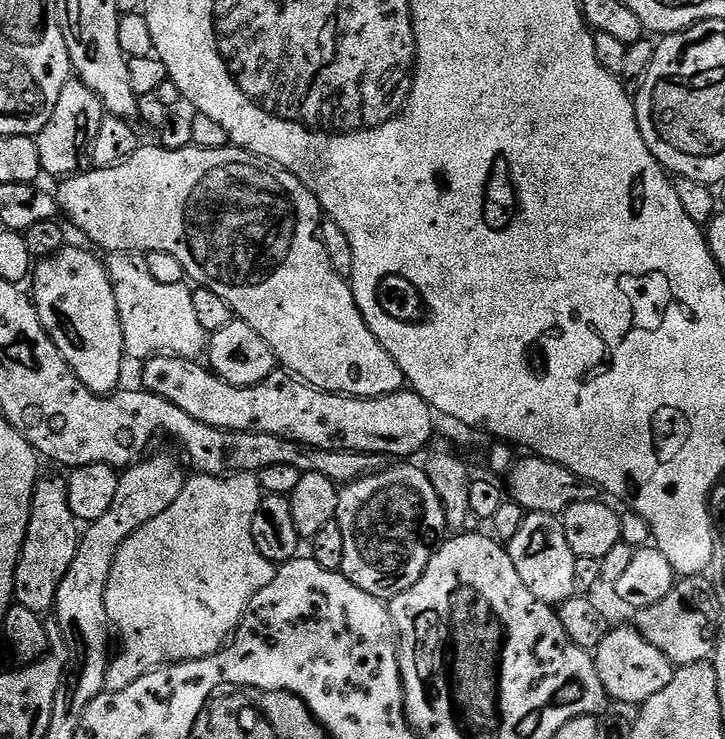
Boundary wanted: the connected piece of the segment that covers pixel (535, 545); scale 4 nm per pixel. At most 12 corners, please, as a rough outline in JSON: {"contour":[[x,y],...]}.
{"contour":[[527,513],[506,547],[534,598],[577,595],[577,556],[553,513]]}

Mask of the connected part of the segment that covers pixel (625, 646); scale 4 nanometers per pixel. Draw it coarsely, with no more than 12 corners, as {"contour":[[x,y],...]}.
{"contour":[[632,626],[594,649],[615,703],[639,706],[670,686],[674,665]]}

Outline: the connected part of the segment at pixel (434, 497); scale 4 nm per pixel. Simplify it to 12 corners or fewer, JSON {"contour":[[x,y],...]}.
{"contour":[[423,467],[343,485],[340,571],[385,602],[448,528]]}

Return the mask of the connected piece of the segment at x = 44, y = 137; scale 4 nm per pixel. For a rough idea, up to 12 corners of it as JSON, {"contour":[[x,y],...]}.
{"contour":[[79,78],[58,94],[34,138],[43,175],[67,178],[91,161],[105,115]]}

